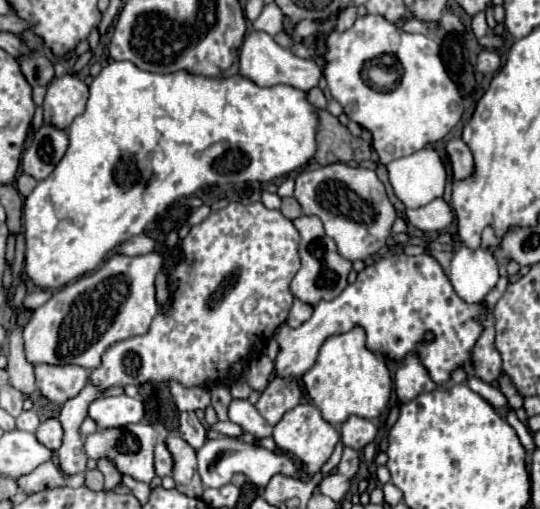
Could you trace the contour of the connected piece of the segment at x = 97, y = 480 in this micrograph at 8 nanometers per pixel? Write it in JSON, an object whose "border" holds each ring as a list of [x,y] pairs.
{"border":[[[87,471],[85,473],[87,477],[85,477],[85,485],[89,487],[89,489],[95,489],[95,491],[99,491],[99,489],[103,489],[103,475],[101,475],[101,471]]]}

